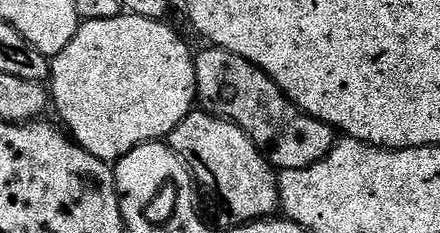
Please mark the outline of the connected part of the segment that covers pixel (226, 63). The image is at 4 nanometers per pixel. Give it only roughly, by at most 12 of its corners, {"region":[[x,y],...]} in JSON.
{"region":[[220,47],[195,56],[199,106],[273,168],[332,152],[333,127]]}

